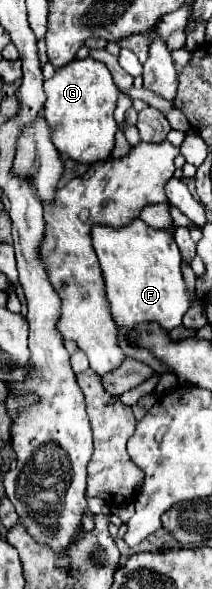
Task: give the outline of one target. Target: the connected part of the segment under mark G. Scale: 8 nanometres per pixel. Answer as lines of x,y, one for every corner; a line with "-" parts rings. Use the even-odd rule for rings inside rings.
92,58
74,60
56,70
56,74
44,82
46,110
44,118
52,130
52,142
56,150
82,164
94,164
108,160
114,148
114,134
118,126
114,122
114,110
118,100
118,88
112,80
106,64

